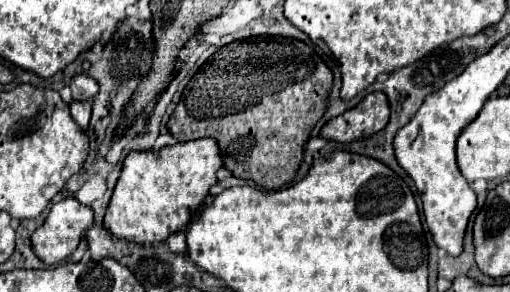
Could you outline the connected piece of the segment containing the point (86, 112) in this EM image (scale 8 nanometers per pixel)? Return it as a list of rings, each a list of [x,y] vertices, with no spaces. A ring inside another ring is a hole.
[[[73,100],[71,102],[71,116],[79,126],[85,130],[89,126],[89,116],[91,116],[91,102],[89,100]]]

